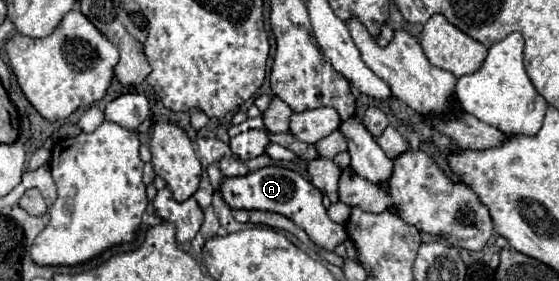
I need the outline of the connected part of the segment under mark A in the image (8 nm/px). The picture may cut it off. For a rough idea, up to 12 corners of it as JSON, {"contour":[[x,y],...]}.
{"contour":[[290,168],[222,178],[234,210],[290,218],[314,244],[346,240],[322,194]]}

